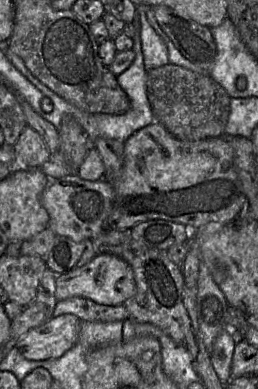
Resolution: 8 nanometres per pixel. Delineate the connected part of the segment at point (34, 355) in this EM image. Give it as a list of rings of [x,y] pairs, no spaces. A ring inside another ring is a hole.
[[[72,314],[53,317],[16,341],[21,355],[32,361],[61,358],[77,341],[82,321]]]

